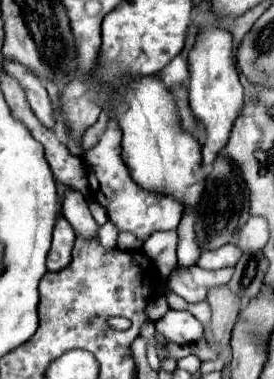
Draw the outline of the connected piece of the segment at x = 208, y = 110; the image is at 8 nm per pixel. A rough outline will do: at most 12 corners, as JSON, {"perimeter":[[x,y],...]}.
{"perimeter":[[205,28],[189,54],[189,102],[203,166],[243,108],[231,34]]}

